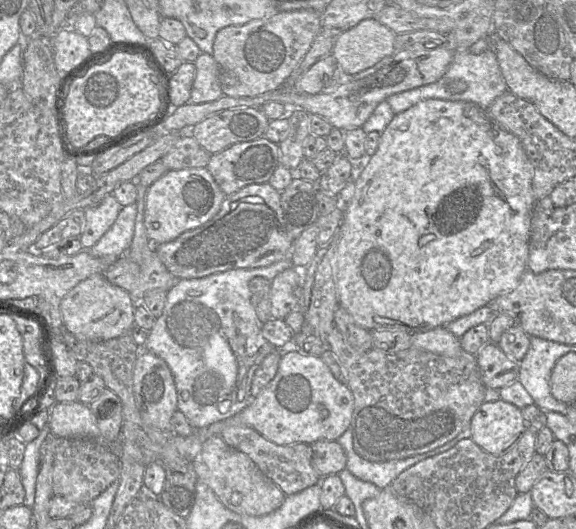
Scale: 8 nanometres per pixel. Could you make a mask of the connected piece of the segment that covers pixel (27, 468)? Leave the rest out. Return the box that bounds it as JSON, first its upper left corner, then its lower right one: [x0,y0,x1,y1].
[19,424,50,509]

